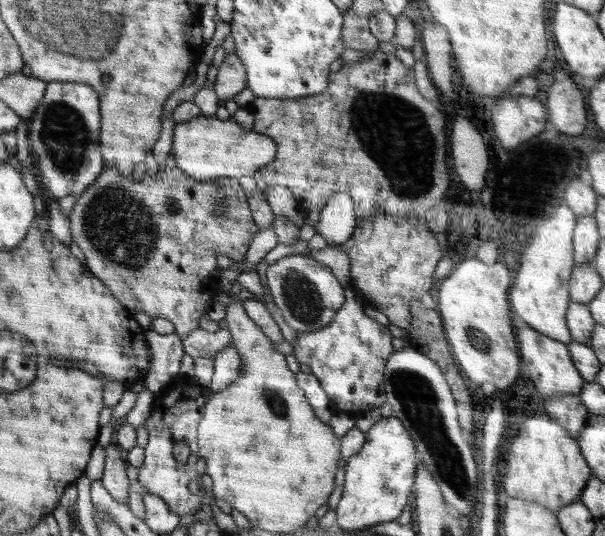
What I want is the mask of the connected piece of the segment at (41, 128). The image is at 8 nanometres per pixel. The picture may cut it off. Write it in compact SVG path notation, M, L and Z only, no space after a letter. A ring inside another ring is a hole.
M53 81L46 85L43 99L27 121L29 155L36 161L34 168L37 178L56 200L66 196L81 196L83 191L89 185L93 185L104 171L106 161L103 160L101 146L101 123L101 97L90 84Z

